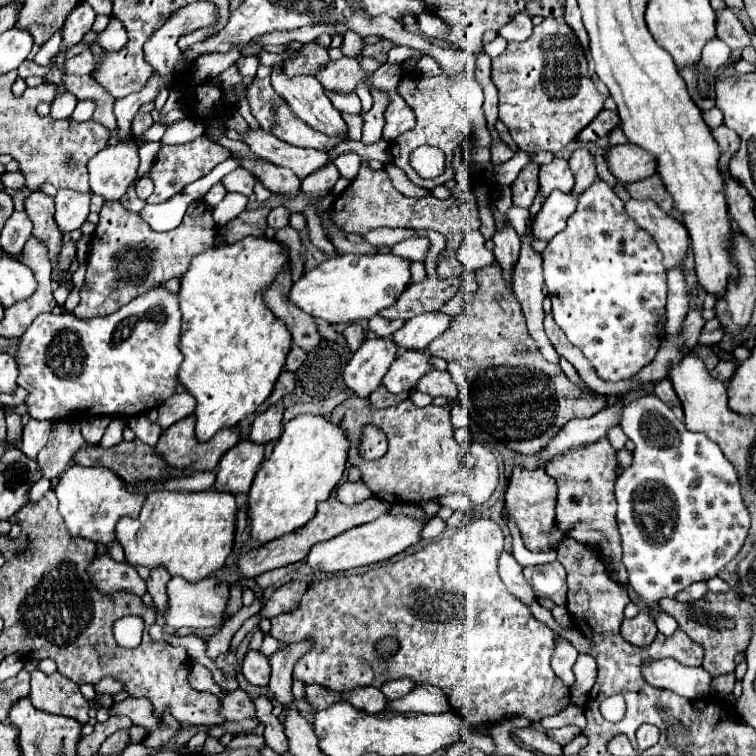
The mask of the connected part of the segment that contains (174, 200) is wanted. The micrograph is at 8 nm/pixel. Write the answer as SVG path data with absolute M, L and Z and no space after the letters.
M227 159L227 161L219 163L209 175L197 179L195 183L189 183L183 191L179 191L177 195L173 195L165 203L161 203L161 205L145 205L139 211L139 217L143 221L147 221L151 225L151 229L155 229L155 231L175 229L183 221L183 215L185 215L187 207L193 201L203 199L203 195L211 189L211 185L221 181L221 177L225 177L225 173L231 173L233 169L237 169L235 159Z

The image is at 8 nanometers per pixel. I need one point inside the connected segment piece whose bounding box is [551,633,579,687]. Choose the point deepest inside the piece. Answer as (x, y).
(563, 659)

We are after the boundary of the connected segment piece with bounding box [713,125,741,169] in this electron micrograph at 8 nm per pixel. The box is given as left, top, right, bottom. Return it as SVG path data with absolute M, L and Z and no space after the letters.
M725 125L713 129L713 137L715 137L715 141L719 143L719 147L721 147L721 151L723 151L719 165L721 165L721 169L725 169L725 167L729 165L731 157L739 151L739 141L741 141L741 139L739 139L739 135L737 135L733 129L729 129L729 127L725 127Z

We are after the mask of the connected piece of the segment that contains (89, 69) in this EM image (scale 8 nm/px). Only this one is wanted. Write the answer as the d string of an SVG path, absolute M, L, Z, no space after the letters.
M83 51L77 57L67 59L65 67L67 67L67 73L73 73L73 75L91 75L95 69L95 57L91 51Z

